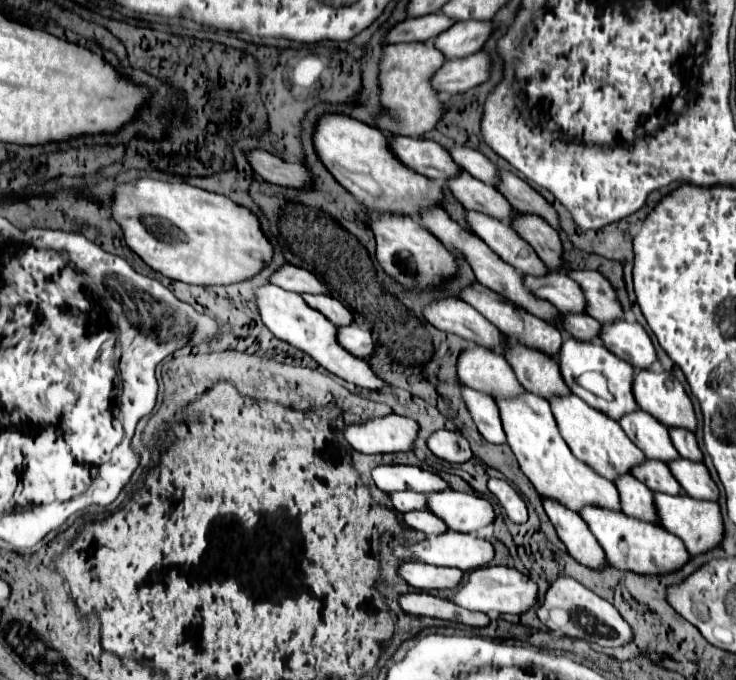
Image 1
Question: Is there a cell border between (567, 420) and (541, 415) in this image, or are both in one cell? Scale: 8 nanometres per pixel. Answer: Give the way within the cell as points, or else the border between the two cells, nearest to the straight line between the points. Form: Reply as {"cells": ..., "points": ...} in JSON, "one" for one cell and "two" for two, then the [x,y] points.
{"cells":"two","points":[[548,400],[552,413],[556,418],[560,435],[562,435],[568,447],[570,447],[572,453],[578,459],[591,465],[593,469]]}

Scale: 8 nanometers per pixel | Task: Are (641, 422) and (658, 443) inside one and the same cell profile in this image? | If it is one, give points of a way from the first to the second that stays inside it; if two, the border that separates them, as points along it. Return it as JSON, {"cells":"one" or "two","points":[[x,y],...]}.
{"cells":"one","points":[[658,441]]}

